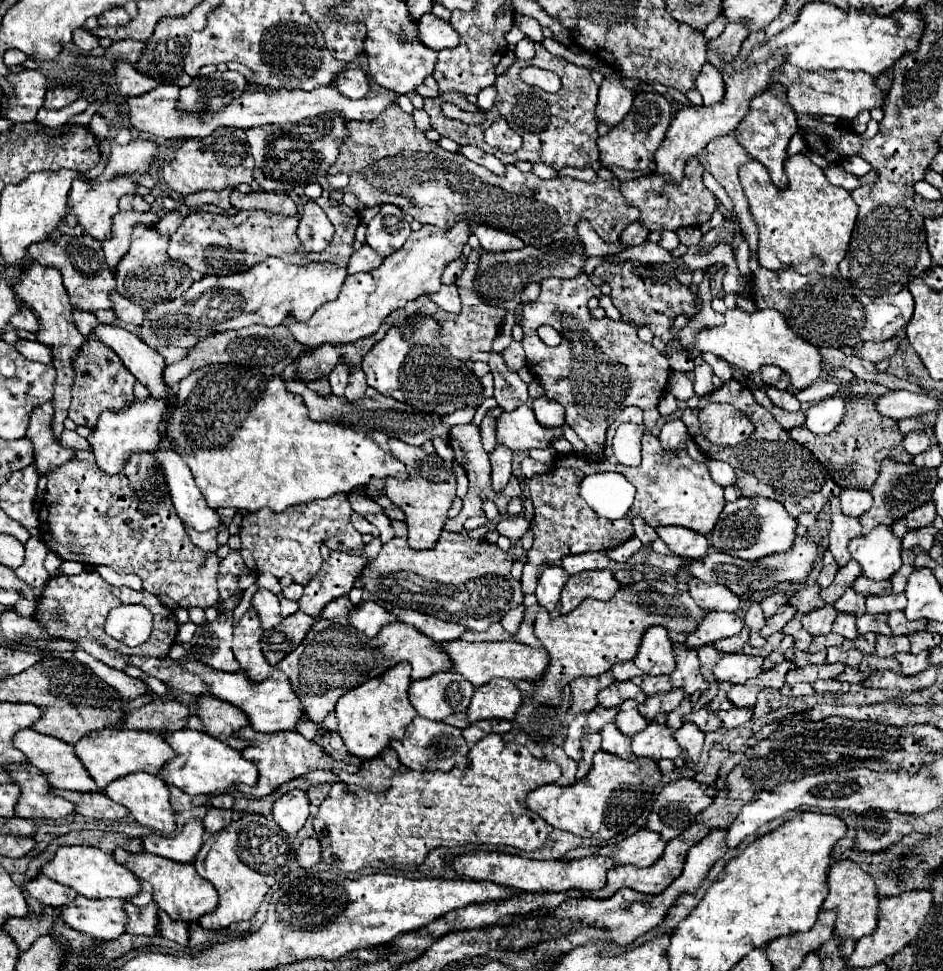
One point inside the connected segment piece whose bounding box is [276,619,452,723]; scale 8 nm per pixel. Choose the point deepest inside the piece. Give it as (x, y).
(333, 659)

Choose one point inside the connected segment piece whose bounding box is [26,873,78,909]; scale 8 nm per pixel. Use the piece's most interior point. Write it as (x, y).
(48, 892)

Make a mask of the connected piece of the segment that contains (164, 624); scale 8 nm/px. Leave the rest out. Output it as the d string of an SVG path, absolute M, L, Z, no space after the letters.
M146 593L146 609L154 615L154 629L152 635L146 643L142 643L140 647L126 647L122 645L122 653L128 655L154 655L154 657L166 657L172 649L172 645L176 643L176 633L178 633L178 623L174 619L174 613L160 603L160 599L156 595Z

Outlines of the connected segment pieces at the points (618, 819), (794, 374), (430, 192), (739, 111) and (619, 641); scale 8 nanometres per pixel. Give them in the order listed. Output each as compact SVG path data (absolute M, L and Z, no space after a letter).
M598 751L594 757L594 765L584 779L576 781L572 787L552 783L534 789L532 793L528 793L526 803L528 809L536 811L548 825L604 843L636 821L636 817L646 807L646 801L654 793L660 777L662 773L654 761L626 761L612 753Z
M728 309L726 323L720 327L704 327L696 335L696 341L690 345L694 351L710 351L716 357L728 361L730 365L742 369L744 373L758 373L762 365L778 365L782 371L790 373L792 385L804 389L816 381L820 375L820 353L808 341L796 337L784 317L776 309L762 309L746 313L742 309Z
M396 103L388 107L378 121L346 121L348 137L344 137L344 145L340 145L340 157L336 165L332 165L332 173L346 173L352 177L352 183L348 185L348 191L354 193L366 207L376 207L382 203L392 203L404 209L408 215L412 215L422 225L434 225L444 231L448 231L452 225L456 225L460 219L468 223L478 225L490 225L494 229L508 231L522 239L526 245L548 245L552 241L566 241L566 239L578 239L576 237L576 221L588 219L592 221L594 231L606 241L616 243L620 233L634 223L640 217L640 211L636 207L626 205L626 201L620 195L620 181L613 179L602 181L578 181L572 177L556 177L550 181L544 181L536 177L534 173L520 173L514 165L506 167L506 173L502 177L490 173L488 169L468 161L460 153L444 151L438 143L428 141L426 135L414 125L412 115L404 113Z
M740 59L732 65L726 65L722 69L722 75L724 75L724 83L726 83L726 95L724 95L724 101L712 105L712 107L684 107L680 109L670 127L668 127L668 133L660 145L660 149L656 151L656 175L664 177L666 181L670 183L676 183L676 181L682 181L684 177L684 165L690 157L696 157L700 155L708 141L712 141L714 137L722 137L722 135L728 135L728 133L734 133L736 125L746 117L748 113L748 105L754 97L754 93L760 93L762 89L766 89L770 85L770 73L774 67L780 65L780 59L770 59L766 63L760 63L760 65L752 65L748 71L744 73L736 73L734 67L740 63Z
M648 579L620 587L612 601L584 599L574 611L560 615L558 619L552 619L546 609L540 609L534 623L534 633L548 651L550 663L546 673L532 681L534 691L530 697L540 703L560 705L562 689L572 679L582 675L600 675L618 661L634 659L640 637L648 627L662 625L668 631L692 633L702 615L704 611L696 605L696 601L692 601L690 593L682 593L670 583Z

